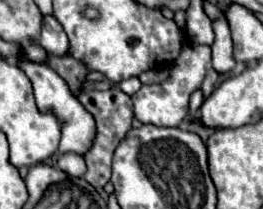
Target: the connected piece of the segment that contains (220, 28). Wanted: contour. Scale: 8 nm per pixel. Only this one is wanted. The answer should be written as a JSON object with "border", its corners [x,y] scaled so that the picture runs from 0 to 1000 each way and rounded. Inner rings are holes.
{"border":[[[856,81],[825,91],[810,110],[810,148],[817,148],[817,196],[802,215],[802,311],[825,349],[871,349],[894,330],[901,292],[886,273],[886,206],[878,206],[878,167],[871,167],[871,120],[856,100]]]}

